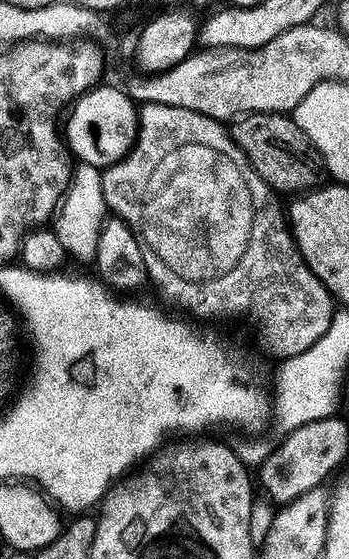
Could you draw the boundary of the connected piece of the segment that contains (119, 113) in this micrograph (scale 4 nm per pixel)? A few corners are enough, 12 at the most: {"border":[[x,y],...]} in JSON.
{"border":[[108,84],[77,99],[70,153],[102,172],[129,157],[138,105]]}

